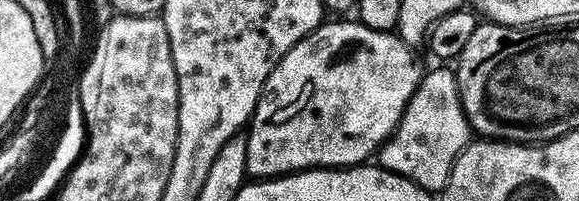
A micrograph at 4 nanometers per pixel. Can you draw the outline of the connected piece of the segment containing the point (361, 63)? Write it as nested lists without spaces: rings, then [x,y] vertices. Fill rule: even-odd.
[[[326,19],[317,29],[313,29],[308,36],[300,39],[280,63],[268,75],[268,79],[262,88],[260,99],[254,108],[254,115],[248,122],[248,132],[246,133],[246,146],[248,147],[248,163],[246,164],[247,174],[254,179],[265,179],[268,177],[280,177],[288,173],[301,173],[304,169],[320,169],[323,167],[349,167],[351,165],[361,165],[369,162],[382,148],[383,143],[394,134],[394,129],[400,123],[412,95],[418,89],[419,83],[424,76],[424,69],[418,66],[418,61],[414,58],[415,50],[406,45],[397,32],[384,29],[373,29],[362,24],[357,19]]]

